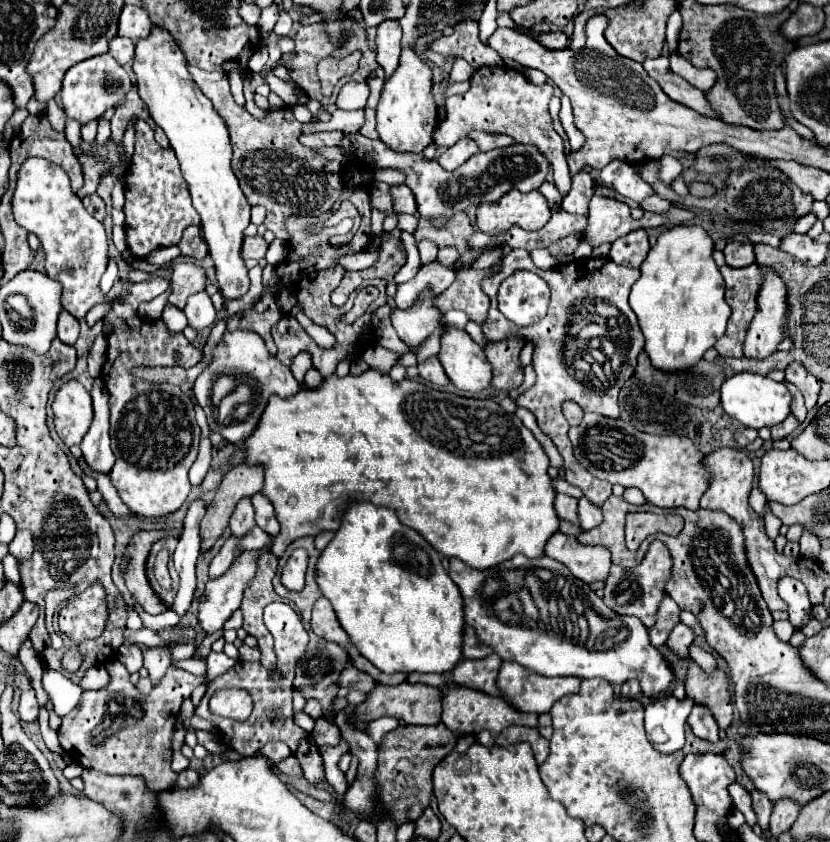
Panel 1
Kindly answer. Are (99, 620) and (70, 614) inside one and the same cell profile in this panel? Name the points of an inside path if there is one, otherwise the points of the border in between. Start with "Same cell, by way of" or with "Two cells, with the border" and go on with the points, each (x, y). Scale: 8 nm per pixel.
Same cell, by way of (80, 614)

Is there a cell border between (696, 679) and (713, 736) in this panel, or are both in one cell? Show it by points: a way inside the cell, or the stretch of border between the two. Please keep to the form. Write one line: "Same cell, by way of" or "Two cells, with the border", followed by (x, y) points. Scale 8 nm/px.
Two cells, with the border (694, 705), (705, 706), (713, 714), (713, 717), (715, 718), (715, 721), (717, 722), (717, 725), (719, 726), (720, 730)

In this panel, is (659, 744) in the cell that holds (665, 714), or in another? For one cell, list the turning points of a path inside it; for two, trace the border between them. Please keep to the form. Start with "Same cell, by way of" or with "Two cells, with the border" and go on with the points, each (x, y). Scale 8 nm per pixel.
Same cell, by way of (673, 744), (661, 747)

